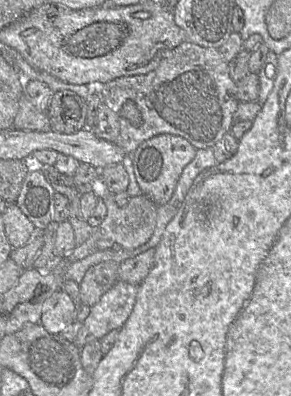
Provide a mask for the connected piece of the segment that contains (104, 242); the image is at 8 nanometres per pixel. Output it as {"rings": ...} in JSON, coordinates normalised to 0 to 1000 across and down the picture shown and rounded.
{"rings":[[[364,490],[364,545],[351,563],[316,581],[316,598],[333,631],[430,629],[457,631],[502,614],[526,593],[540,561],[540,518],[498,492],[447,497],[430,523],[405,523],[392,510],[395,490]]]}

